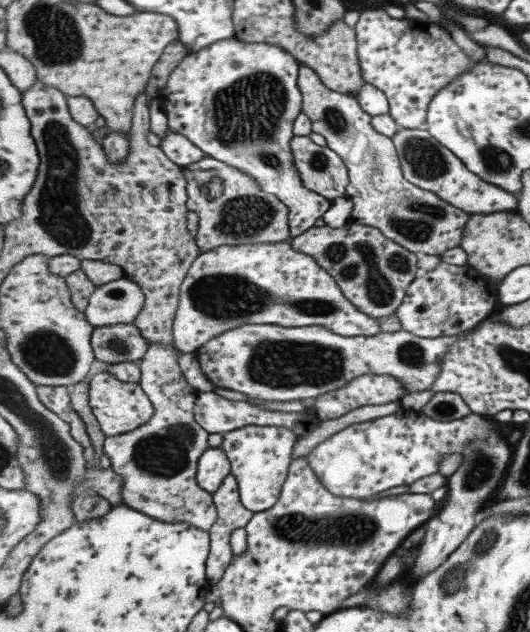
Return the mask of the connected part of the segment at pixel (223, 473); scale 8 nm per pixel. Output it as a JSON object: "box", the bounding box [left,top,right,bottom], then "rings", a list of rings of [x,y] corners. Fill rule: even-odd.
{"box":[196,447,232,493],"rings":[[[220,447],[209,448],[200,459],[196,479],[203,490],[214,493],[232,473],[232,462]]]}

